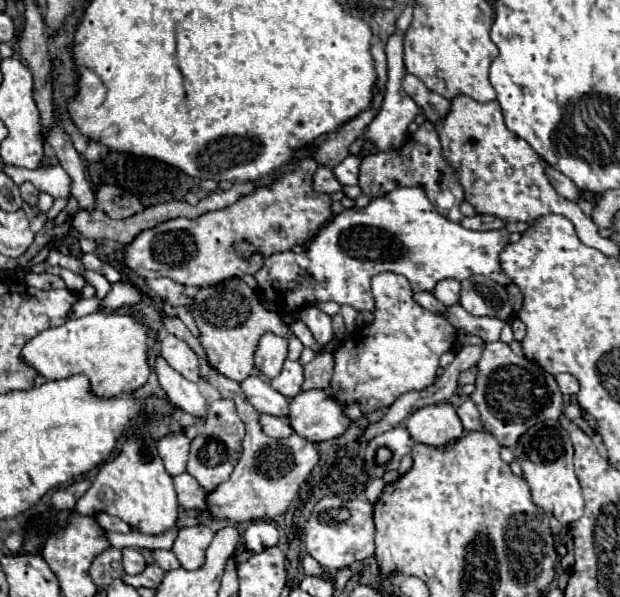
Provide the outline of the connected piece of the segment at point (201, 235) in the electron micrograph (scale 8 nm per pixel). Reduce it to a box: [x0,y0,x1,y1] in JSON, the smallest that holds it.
[125,147,331,287]

